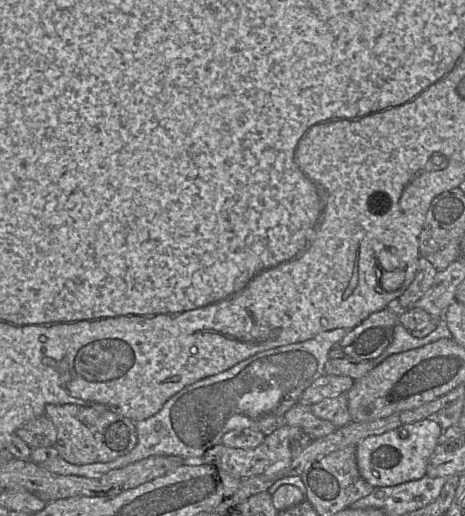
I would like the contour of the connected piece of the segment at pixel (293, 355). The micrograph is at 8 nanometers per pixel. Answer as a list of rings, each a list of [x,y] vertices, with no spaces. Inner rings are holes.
[[[338,328],[325,331],[303,342],[259,352],[224,372],[209,376],[183,388],[173,395],[155,415],[135,422],[138,437],[136,446],[128,454],[114,461],[76,465],[58,456],[40,465],[46,470],[59,475],[98,478],[110,470],[123,468],[152,456],[177,456],[185,461],[197,461],[207,450],[222,444],[222,438],[226,433],[236,429],[254,428],[256,418],[267,413],[270,415],[285,415],[289,409],[299,403],[302,393],[325,374],[325,365],[329,360],[330,349],[334,344],[340,343],[349,330],[351,329]]]

